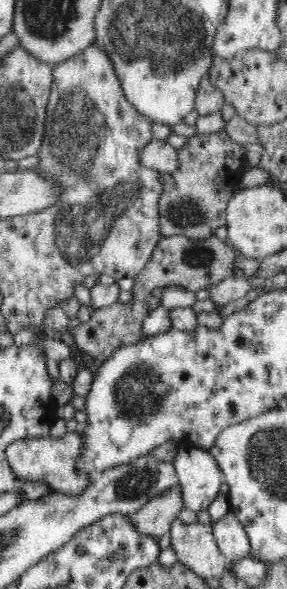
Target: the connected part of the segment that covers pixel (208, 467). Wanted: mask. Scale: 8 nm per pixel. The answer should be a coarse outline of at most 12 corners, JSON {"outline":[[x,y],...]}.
{"outline":[[177,447],[184,508],[208,509],[223,475],[210,452]]}

